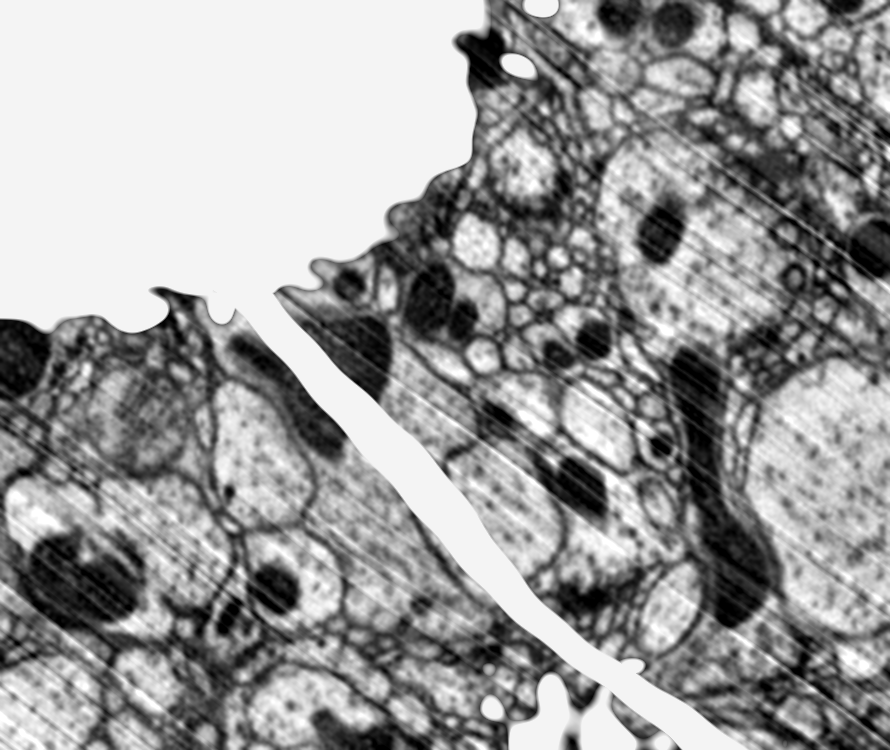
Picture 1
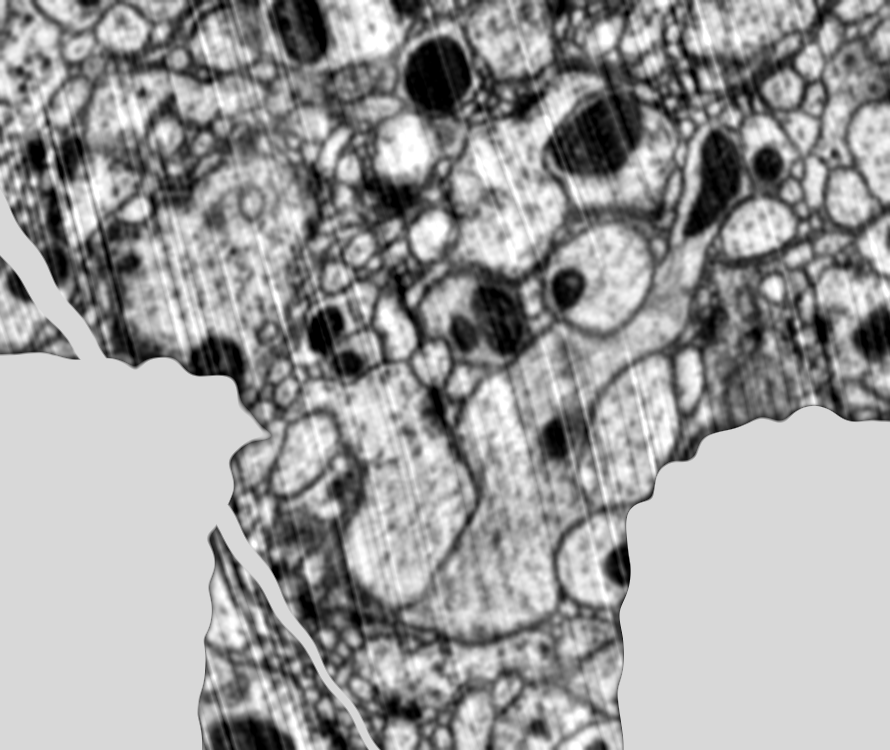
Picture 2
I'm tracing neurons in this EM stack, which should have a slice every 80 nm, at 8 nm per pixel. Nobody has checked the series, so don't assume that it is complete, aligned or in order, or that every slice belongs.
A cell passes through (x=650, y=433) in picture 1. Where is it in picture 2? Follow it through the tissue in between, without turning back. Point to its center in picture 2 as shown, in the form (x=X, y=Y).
(x=256, y=457)

